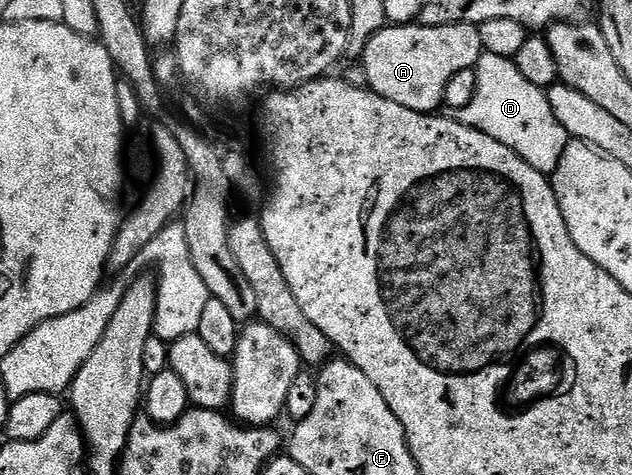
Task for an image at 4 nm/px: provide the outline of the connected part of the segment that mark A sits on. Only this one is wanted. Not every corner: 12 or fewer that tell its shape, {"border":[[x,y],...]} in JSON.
{"border":[[473,24],[380,29],[360,64],[377,96],[434,114],[482,54]]}

